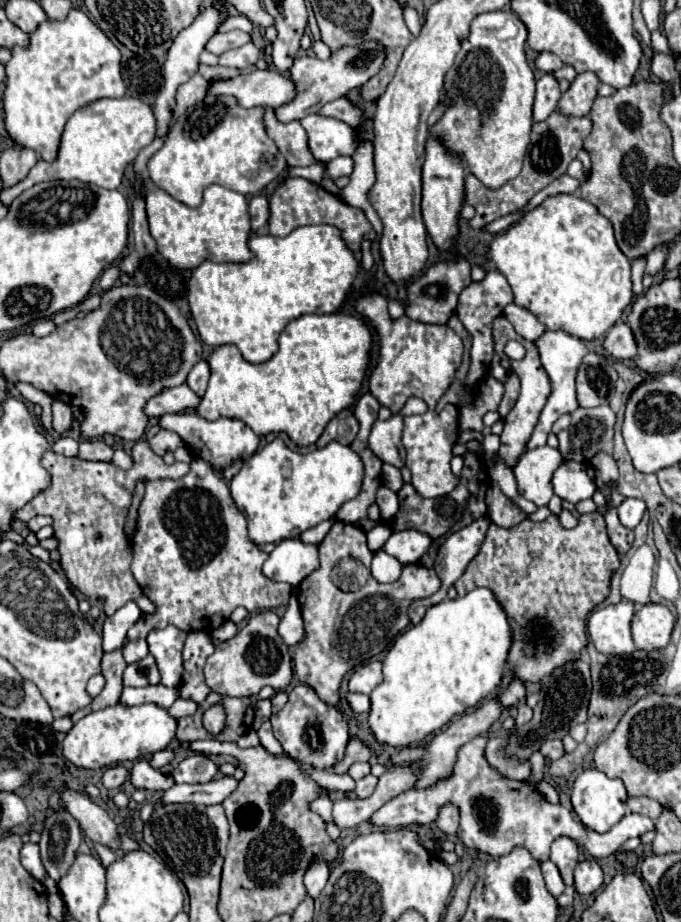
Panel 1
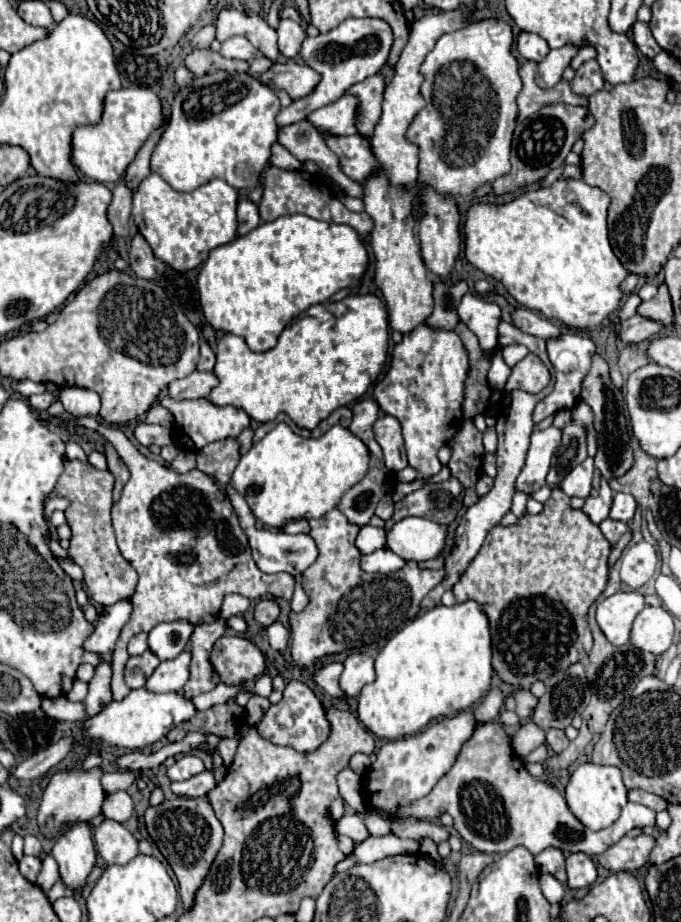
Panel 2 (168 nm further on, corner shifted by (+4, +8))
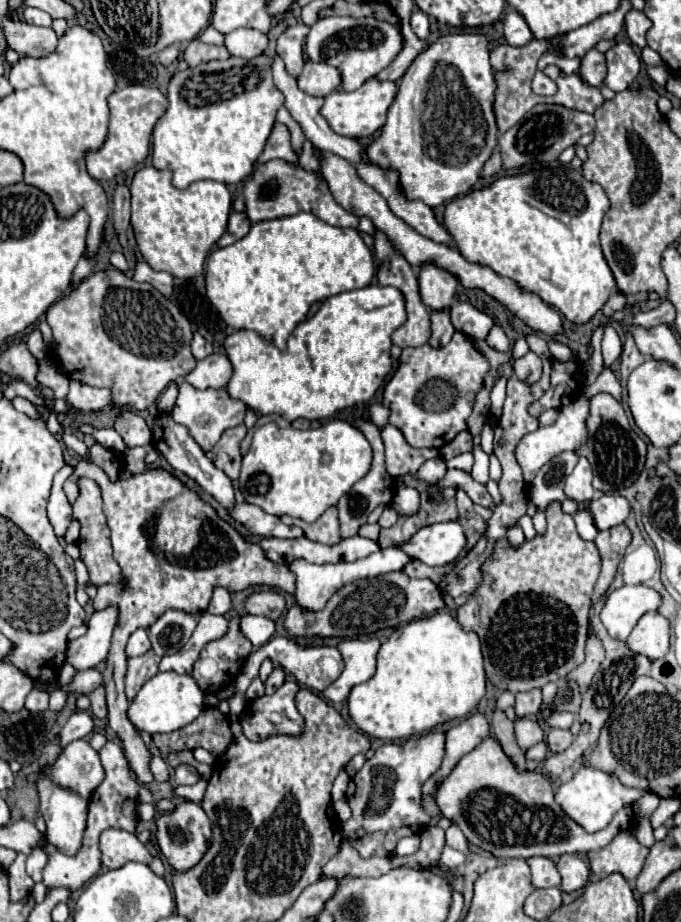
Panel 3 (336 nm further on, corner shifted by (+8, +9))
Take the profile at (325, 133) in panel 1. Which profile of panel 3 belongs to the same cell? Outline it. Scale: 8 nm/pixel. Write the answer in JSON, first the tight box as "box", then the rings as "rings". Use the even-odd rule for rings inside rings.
{"box":[320,79,398,139],"rings":[[[370,79],[368,83],[364,83],[356,91],[350,91],[350,93],[348,91],[334,91],[332,95],[328,95],[320,113],[326,117],[332,131],[342,137],[352,137],[352,139],[370,137],[374,131],[378,131],[384,125],[386,111],[390,107],[396,91],[398,91],[398,85],[394,81]]]}

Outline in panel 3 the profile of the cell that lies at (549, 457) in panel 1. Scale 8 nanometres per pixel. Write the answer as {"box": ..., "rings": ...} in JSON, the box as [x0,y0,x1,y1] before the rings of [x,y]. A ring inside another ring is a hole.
{"box":[516,397,590,483],"rings":[[[576,397],[576,399],[572,399],[570,405],[564,405],[560,409],[560,415],[558,415],[554,425],[540,427],[540,429],[524,435],[518,441],[518,445],[516,445],[516,459],[518,459],[518,465],[522,467],[526,483],[532,483],[532,479],[538,473],[538,469],[544,463],[548,463],[548,459],[554,459],[556,455],[560,455],[564,451],[580,451],[582,443],[586,443],[586,439],[588,439],[588,429],[586,429],[588,413],[590,413],[590,401],[586,397]]]}

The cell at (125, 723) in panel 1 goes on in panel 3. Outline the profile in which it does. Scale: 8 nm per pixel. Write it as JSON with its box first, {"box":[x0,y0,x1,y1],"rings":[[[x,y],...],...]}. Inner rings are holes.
{"box":[128,671,204,733],"rings":[[[166,671],[166,673],[154,675],[150,681],[144,683],[136,699],[130,703],[128,717],[132,719],[138,731],[170,733],[192,723],[200,715],[202,709],[204,709],[204,693],[194,681],[194,677],[188,673],[180,675],[176,671]]]}

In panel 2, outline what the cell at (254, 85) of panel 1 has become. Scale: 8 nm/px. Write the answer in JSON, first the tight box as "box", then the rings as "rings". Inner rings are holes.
{"box":[258,60,320,100],"rings":[[[286,60],[286,64],[276,62],[266,72],[258,76],[258,80],[264,86],[270,86],[272,90],[286,90],[292,100],[308,96],[312,88],[318,84],[320,76],[306,64],[298,64],[294,60]]]}

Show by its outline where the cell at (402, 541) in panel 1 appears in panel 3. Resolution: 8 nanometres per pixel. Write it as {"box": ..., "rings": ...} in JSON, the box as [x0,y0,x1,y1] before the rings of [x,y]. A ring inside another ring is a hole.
{"box":[402,521,466,565],"rings":[[[458,521],[422,527],[408,543],[402,545],[402,549],[412,555],[412,559],[420,559],[426,565],[454,563],[464,547],[466,535]]]}

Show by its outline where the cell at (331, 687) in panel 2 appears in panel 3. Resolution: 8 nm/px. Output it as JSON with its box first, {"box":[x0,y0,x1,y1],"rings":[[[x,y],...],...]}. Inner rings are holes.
{"box":[226,637,344,717],"rings":[[[272,637],[266,645],[262,645],[260,649],[256,649],[244,663],[240,675],[236,677],[234,681],[234,695],[230,695],[226,701],[230,705],[230,717],[236,717],[240,715],[240,711],[244,709],[246,705],[246,689],[248,689],[248,683],[254,679],[254,675],[258,675],[258,669],[260,669],[260,663],[264,659],[272,659],[276,663],[280,663],[288,673],[292,673],[296,677],[298,683],[314,689],[314,691],[324,691],[324,687],[328,687],[330,683],[334,683],[342,669],[344,669],[344,661],[342,661],[342,655],[336,647],[328,647],[328,645],[300,645],[296,639],[292,637]]]}

